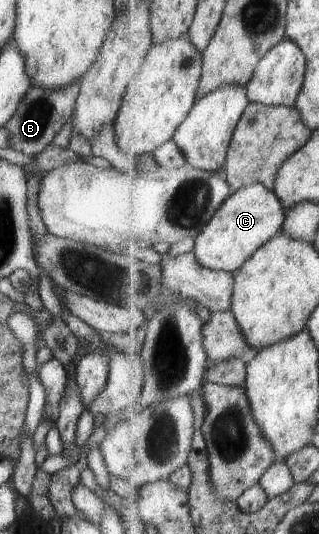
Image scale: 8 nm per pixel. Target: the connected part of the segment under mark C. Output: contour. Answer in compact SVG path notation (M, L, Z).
M262 183L234 192L221 205L207 227L194 239L197 261L207 269L235 273L266 243L282 232L286 218L281 200Z

